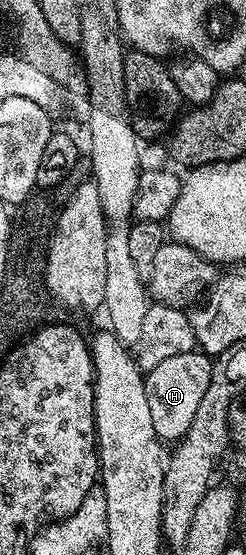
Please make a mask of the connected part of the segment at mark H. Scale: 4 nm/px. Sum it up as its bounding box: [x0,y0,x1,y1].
[145,351,212,442]

